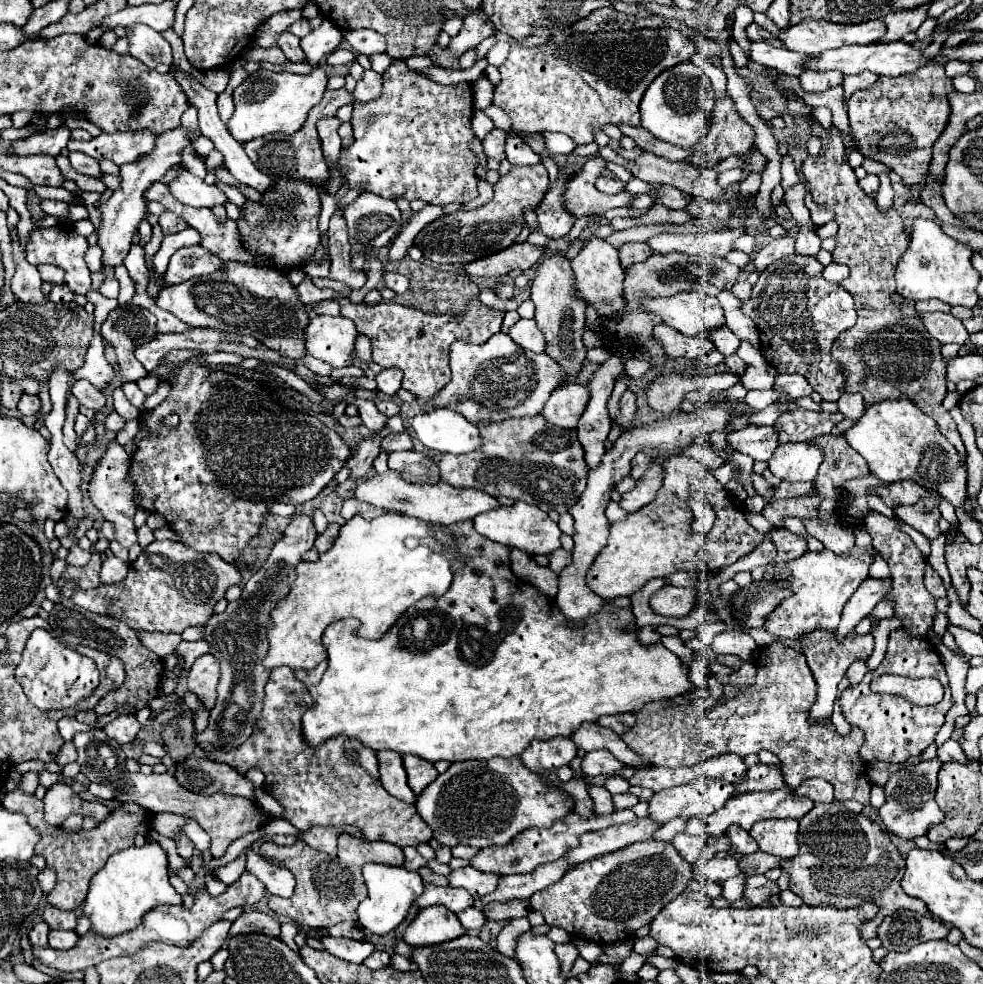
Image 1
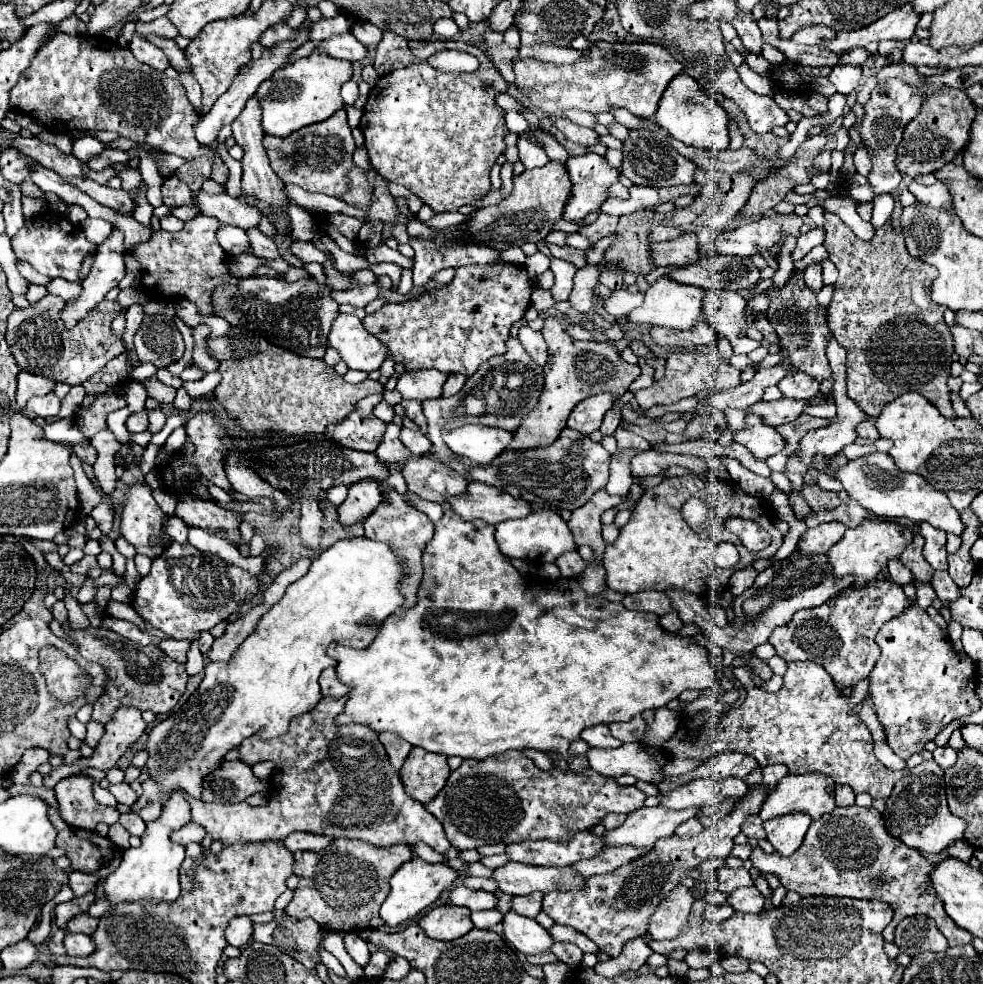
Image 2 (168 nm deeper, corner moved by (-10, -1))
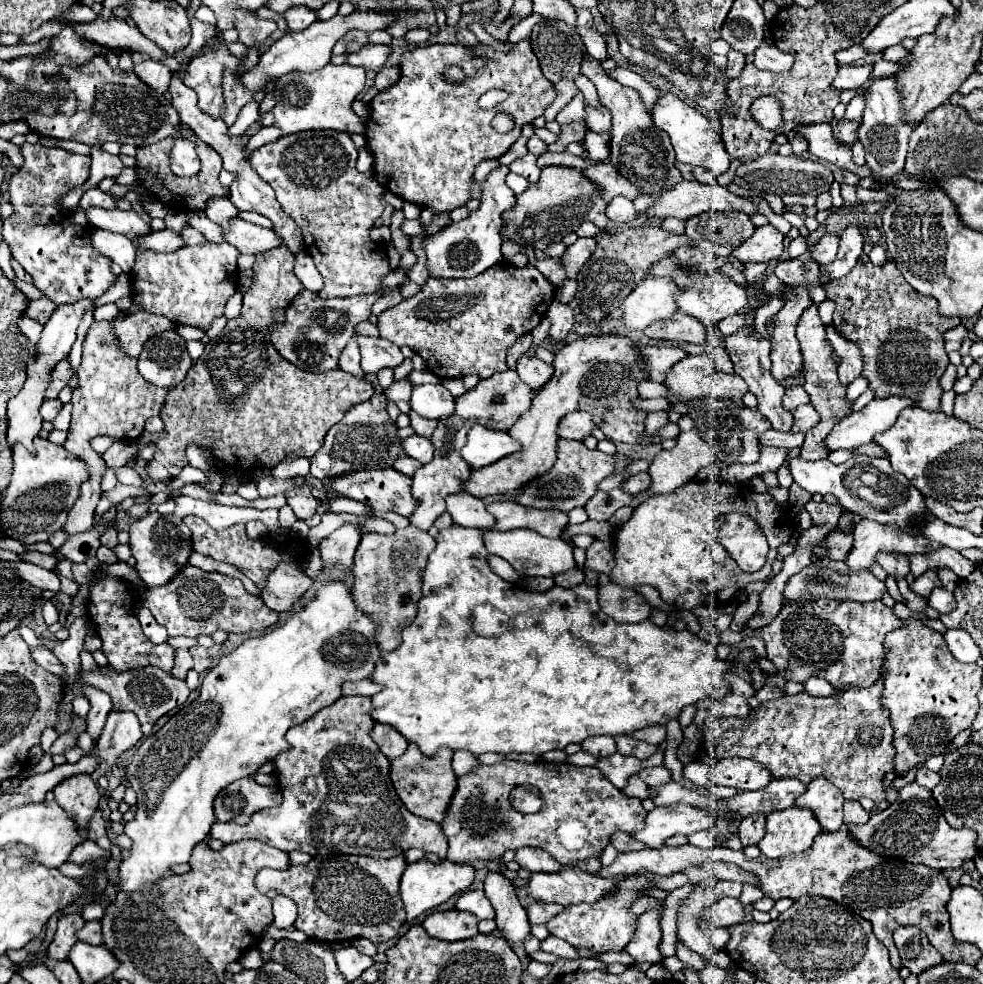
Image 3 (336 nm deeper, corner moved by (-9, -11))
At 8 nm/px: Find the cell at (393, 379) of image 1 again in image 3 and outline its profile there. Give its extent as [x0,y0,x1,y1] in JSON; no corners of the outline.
[409,384,455,420]

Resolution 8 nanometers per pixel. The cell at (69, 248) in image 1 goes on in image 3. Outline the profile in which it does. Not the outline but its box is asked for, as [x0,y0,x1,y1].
[3,144,115,304]

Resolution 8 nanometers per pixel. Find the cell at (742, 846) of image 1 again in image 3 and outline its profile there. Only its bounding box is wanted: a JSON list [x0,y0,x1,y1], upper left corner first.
[739,816,765,846]

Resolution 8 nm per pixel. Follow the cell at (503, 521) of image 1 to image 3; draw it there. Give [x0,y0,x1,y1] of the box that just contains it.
[485,528,575,576]

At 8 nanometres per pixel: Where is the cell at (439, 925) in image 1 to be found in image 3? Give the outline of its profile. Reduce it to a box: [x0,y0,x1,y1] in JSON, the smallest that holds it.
[423,910,479,942]

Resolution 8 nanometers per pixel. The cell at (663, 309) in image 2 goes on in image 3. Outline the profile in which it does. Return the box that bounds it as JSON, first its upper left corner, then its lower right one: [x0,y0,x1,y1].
[621,276,681,330]

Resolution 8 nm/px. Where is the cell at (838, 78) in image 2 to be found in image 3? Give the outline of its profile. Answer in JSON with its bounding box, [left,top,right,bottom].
[831,66,871,90]

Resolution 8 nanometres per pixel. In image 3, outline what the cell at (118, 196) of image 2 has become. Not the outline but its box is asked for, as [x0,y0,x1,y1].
[87,208,151,238]

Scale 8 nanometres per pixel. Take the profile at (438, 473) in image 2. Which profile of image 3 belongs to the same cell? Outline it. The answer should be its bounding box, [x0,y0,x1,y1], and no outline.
[447,492,493,530]

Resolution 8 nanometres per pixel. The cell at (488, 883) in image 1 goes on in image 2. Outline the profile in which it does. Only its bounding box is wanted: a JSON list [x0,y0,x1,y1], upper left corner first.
[492,862,586,896]

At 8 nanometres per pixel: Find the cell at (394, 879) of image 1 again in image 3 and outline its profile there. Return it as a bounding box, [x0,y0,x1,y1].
[401,860,473,922]

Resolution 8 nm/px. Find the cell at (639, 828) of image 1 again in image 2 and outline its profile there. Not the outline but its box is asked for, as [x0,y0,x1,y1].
[602,806,700,848]

